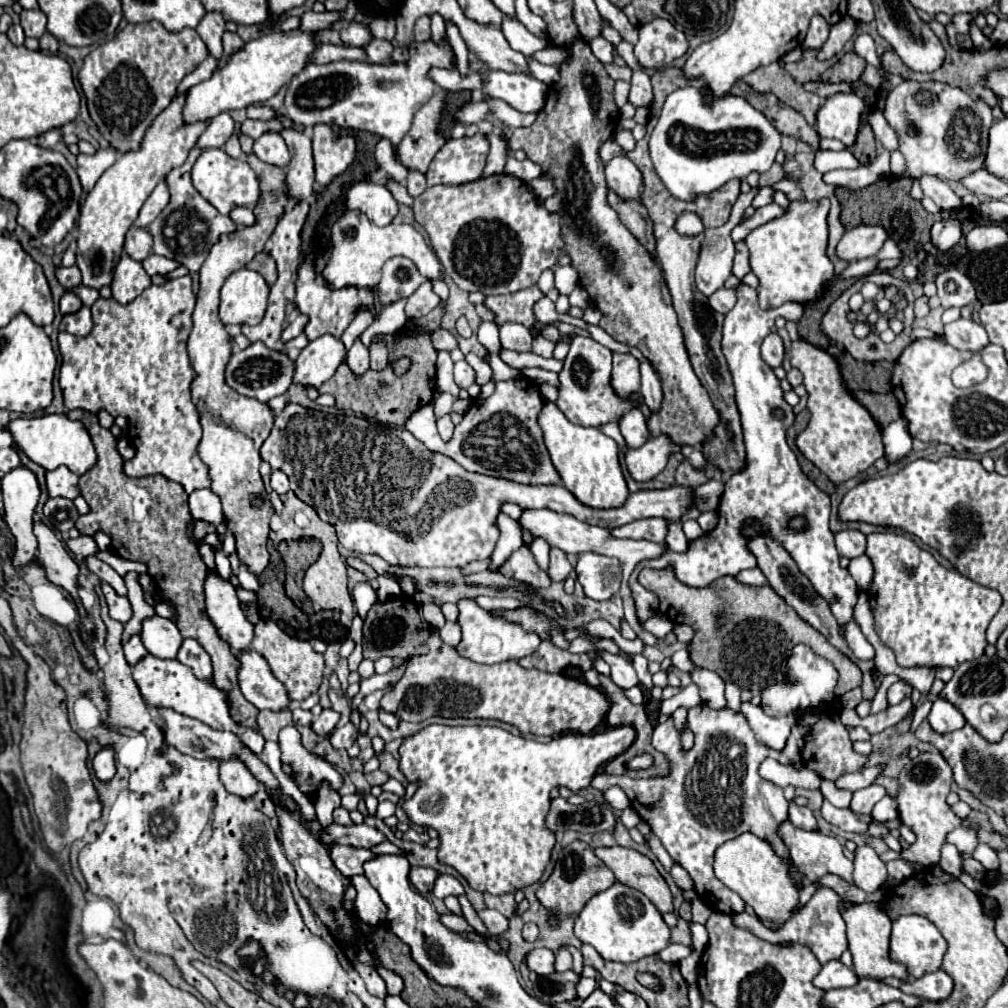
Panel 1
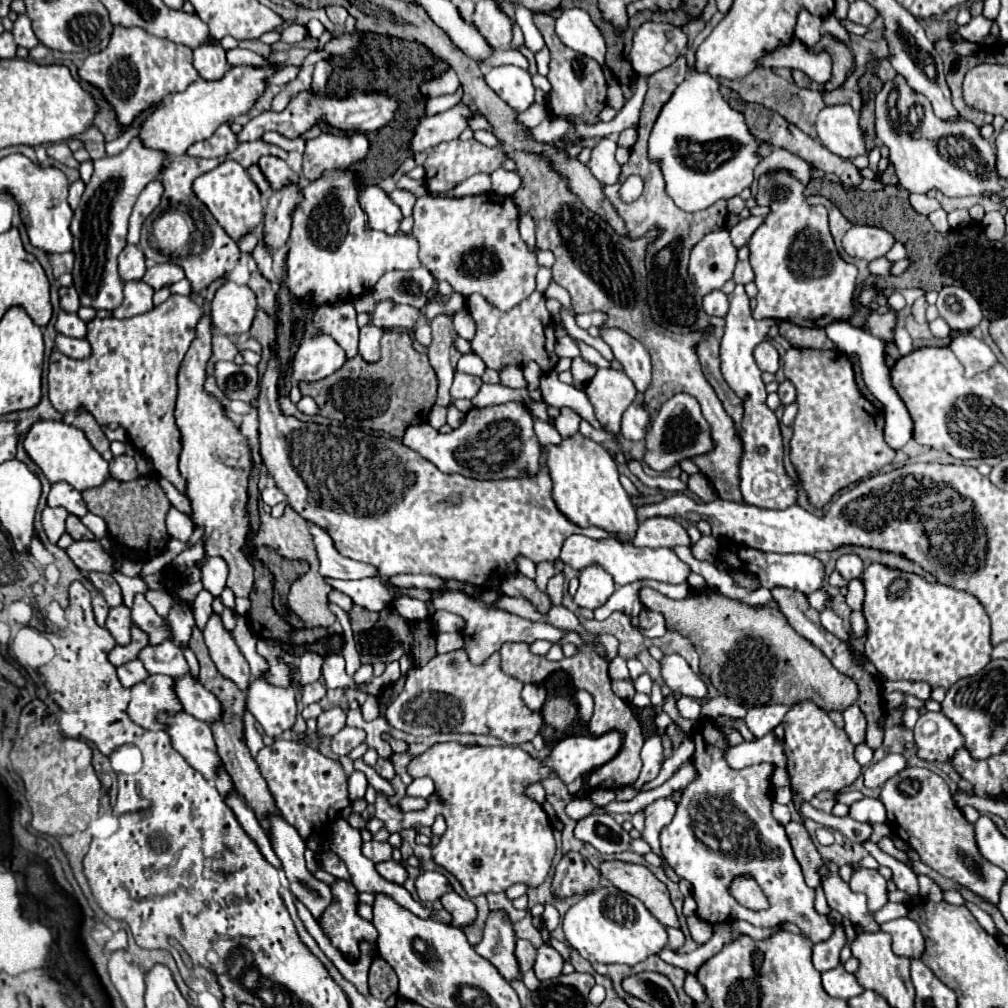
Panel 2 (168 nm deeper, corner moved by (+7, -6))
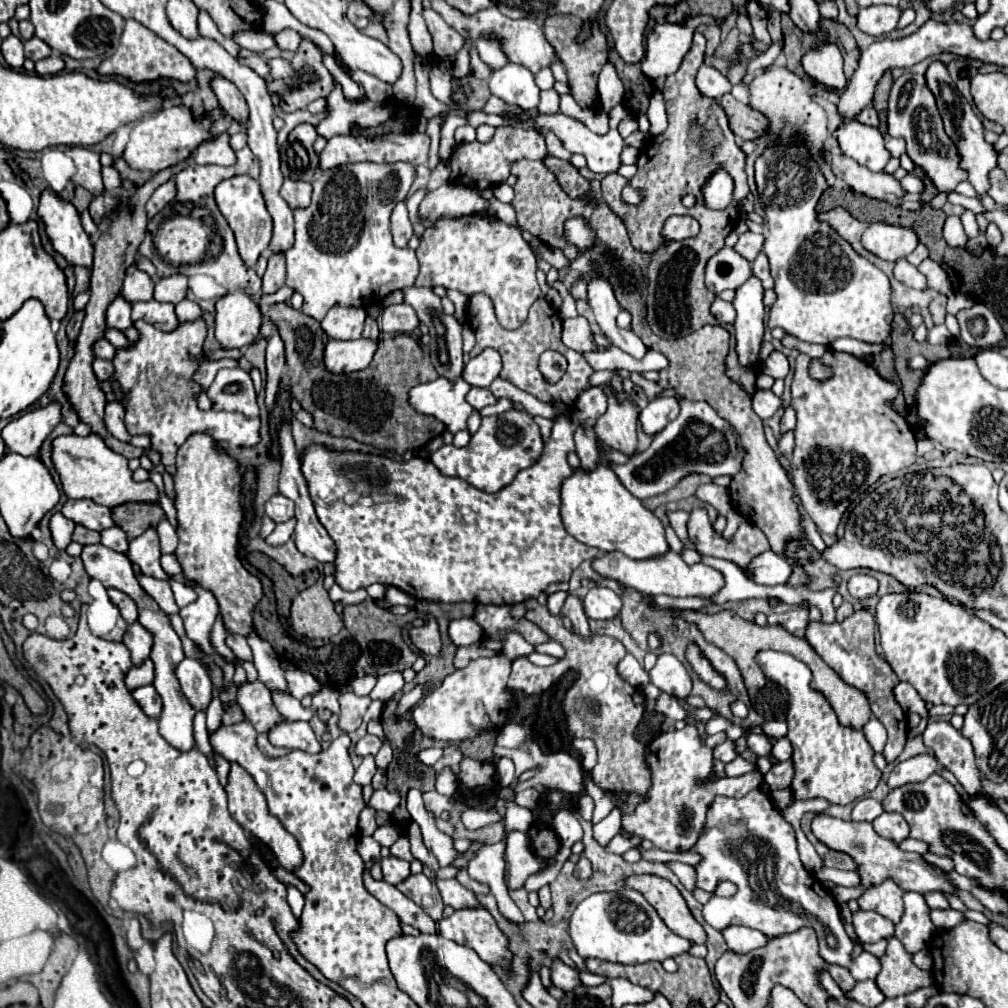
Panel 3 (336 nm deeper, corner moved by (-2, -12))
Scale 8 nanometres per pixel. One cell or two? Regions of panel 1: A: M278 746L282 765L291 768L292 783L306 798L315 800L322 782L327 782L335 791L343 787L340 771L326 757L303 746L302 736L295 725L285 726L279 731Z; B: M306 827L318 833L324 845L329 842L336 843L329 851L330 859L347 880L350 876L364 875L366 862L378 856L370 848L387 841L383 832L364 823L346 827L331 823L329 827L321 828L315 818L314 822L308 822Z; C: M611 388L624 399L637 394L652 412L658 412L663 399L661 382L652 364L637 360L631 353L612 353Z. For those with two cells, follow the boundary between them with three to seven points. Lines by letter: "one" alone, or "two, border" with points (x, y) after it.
A: one
B: two, border (336, 844), (340, 843), (369, 850)
C: two, border (640, 361), (638, 368), (639, 389), (637, 394)

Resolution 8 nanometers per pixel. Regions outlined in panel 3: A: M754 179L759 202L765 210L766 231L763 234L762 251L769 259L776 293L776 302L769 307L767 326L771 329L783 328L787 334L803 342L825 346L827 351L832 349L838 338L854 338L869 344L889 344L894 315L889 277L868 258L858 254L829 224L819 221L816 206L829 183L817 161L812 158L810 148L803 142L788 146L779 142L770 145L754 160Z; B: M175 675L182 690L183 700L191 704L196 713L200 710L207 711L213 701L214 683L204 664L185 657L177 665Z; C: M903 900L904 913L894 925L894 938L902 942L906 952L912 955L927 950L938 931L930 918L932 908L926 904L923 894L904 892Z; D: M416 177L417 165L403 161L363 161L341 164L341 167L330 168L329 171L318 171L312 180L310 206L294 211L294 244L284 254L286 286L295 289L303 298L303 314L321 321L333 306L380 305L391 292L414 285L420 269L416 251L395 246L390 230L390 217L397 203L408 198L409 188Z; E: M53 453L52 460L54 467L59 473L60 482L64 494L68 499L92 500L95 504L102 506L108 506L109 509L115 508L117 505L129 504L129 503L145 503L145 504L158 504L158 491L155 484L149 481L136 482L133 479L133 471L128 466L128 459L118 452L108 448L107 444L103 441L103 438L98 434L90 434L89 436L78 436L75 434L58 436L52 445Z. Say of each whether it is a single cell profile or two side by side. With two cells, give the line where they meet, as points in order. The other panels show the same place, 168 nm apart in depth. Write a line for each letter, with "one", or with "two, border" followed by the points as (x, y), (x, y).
A: one
B: one
C: one
D: one
E: one

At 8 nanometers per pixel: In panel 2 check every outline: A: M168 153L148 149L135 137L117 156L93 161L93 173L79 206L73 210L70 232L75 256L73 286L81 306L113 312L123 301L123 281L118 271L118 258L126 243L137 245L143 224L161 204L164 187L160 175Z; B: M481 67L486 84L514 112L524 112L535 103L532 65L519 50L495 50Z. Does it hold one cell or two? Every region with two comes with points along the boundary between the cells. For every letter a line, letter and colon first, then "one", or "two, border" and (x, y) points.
A: two, border (159, 178), (154, 178), (139, 193), (134, 202), (128, 218), (127, 242)
B: two, border (484, 70), (489, 66), (513, 64), (529, 71)

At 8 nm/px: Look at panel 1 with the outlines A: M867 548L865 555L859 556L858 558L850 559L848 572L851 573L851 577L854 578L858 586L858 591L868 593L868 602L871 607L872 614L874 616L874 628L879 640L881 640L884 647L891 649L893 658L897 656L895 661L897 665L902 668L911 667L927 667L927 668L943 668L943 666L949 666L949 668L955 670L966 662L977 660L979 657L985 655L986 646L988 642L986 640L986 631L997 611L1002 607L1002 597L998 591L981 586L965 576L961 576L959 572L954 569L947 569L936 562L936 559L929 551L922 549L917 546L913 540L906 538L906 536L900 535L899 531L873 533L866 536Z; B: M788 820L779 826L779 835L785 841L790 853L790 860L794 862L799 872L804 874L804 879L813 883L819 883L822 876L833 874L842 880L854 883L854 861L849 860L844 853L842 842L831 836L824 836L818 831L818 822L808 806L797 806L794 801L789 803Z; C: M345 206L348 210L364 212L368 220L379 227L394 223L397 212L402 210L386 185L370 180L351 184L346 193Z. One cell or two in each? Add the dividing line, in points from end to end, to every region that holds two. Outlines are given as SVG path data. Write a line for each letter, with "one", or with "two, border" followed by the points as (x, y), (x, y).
A: two, border (865, 555), (868, 557), (873, 569), (868, 592)
B: two, border (788, 818), (801, 830), (817, 831)
C: one

